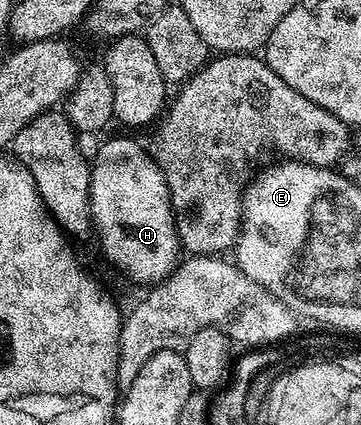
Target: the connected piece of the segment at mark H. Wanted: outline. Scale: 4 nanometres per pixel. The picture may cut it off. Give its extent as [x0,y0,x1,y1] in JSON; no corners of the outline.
[90,139,181,285]

